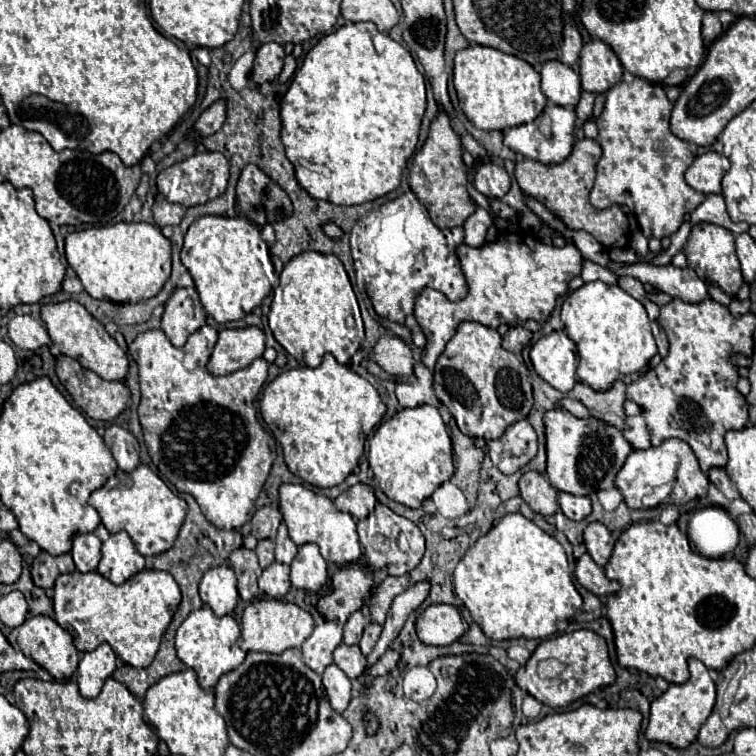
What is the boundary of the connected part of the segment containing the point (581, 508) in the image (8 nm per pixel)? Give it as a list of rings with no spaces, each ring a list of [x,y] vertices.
[[[559,494],[559,506],[563,514],[571,520],[585,520],[591,514],[591,500],[587,496],[575,496],[575,494]]]

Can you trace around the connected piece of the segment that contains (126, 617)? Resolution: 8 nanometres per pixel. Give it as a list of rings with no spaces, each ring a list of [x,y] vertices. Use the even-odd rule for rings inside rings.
[[[141,570],[121,586],[111,584],[99,572],[61,574],[55,582],[53,596],[55,620],[73,636],[77,650],[89,652],[107,642],[113,652],[133,668],[147,668],[153,662],[161,636],[179,602],[179,586],[173,576],[163,570]]]

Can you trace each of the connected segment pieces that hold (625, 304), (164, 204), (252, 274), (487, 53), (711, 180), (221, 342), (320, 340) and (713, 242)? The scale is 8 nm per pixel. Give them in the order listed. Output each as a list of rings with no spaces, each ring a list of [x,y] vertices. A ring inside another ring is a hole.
[[[589,282],[581,286],[565,298],[561,320],[567,336],[577,346],[577,376],[597,392],[609,390],[621,376],[641,370],[657,352],[643,304],[619,286],[609,286],[605,282]]]
[[[157,194],[155,196],[155,204],[153,204],[153,216],[155,216],[155,222],[157,226],[177,226],[181,222],[181,218],[185,216],[185,206],[181,204],[173,204],[173,202],[167,202],[163,194]]]
[[[201,216],[185,232],[181,262],[193,276],[199,300],[217,322],[241,320],[257,308],[278,281],[270,249],[261,238],[261,228],[243,216]]]
[[[471,44],[459,50],[454,58],[452,80],[463,114],[481,130],[505,130],[533,122],[547,104],[535,68],[495,48]]]
[[[705,152],[693,160],[685,172],[685,180],[691,188],[703,194],[721,194],[721,180],[729,170],[729,160],[717,152]]]
[[[257,326],[243,330],[219,330],[217,344],[207,362],[207,372],[213,376],[231,374],[249,366],[265,350],[265,334]]]
[[[303,252],[301,256],[295,256],[293,260],[289,260],[289,262],[285,264],[283,272],[279,274],[279,282],[273,290],[273,300],[268,315],[268,324],[269,328],[273,330],[273,336],[275,336],[275,340],[277,340],[277,342],[279,342],[279,344],[281,344],[281,346],[283,346],[283,348],[285,348],[285,350],[287,350],[290,355],[294,356],[298,360],[302,358],[303,362],[305,360],[305,364],[307,364],[309,368],[317,368],[317,366],[321,364],[321,360],[323,360],[323,354],[333,354],[333,356],[335,356],[335,360],[337,360],[339,364],[349,364],[351,356],[353,356],[353,354],[355,354],[355,352],[357,352],[359,348],[361,348],[362,342],[365,338],[365,329],[361,317],[359,304],[354,290],[353,288],[351,288],[349,276],[347,276],[347,272],[345,272],[345,268],[343,268],[341,260],[339,260],[337,256],[333,256],[333,254],[319,254],[319,252]]]
[[[707,222],[695,224],[683,252],[687,254],[689,268],[693,268],[701,280],[705,280],[709,284],[715,284],[717,288],[721,288],[731,298],[737,296],[737,292],[743,284],[743,276],[741,276],[737,254],[735,254],[733,232],[729,232],[727,228],[721,228],[717,224],[707,224]]]

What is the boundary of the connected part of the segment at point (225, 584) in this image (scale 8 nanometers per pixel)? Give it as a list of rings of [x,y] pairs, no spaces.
[[[229,566],[211,568],[209,572],[205,572],[199,584],[199,594],[203,604],[207,604],[217,616],[233,614],[239,602],[235,572]]]

